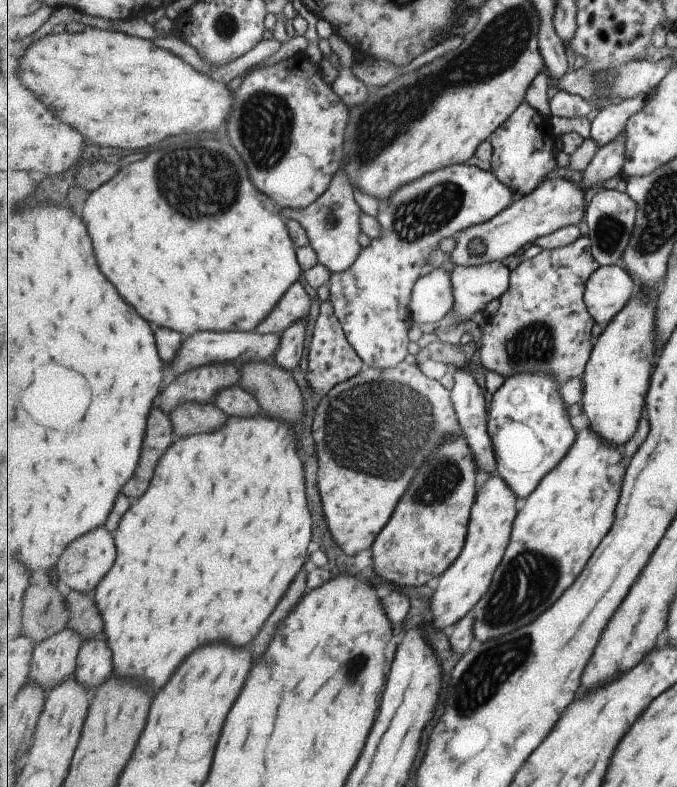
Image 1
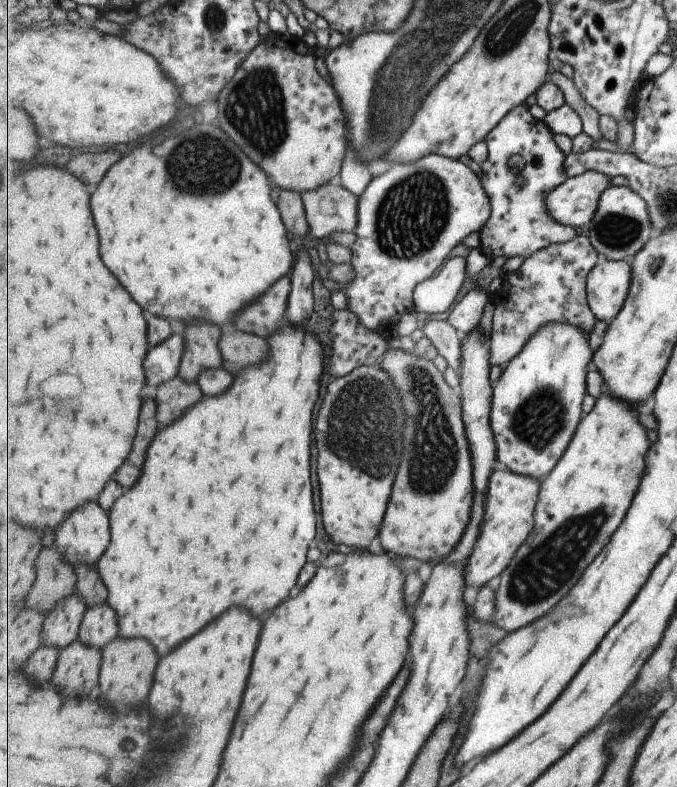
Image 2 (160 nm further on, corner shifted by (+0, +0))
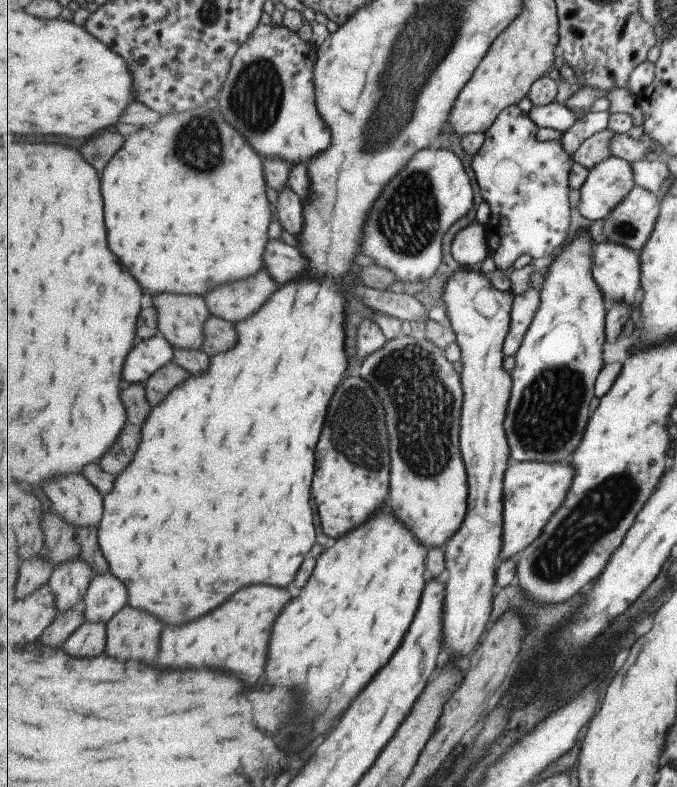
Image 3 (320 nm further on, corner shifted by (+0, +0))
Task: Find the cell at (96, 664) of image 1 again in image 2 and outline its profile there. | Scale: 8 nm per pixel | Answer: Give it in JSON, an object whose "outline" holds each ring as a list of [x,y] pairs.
{"outline":[[[107,600],[87,609],[80,626],[79,638],[85,644],[103,648],[117,636],[117,632],[119,632],[119,618]]]}

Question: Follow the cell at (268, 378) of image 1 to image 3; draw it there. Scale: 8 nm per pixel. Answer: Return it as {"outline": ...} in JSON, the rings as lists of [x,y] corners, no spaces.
{"outline":[[[211,314],[205,324],[205,342],[202,350],[209,356],[215,356],[215,354],[227,352],[227,348],[233,348],[235,344],[237,344],[235,326]]]}

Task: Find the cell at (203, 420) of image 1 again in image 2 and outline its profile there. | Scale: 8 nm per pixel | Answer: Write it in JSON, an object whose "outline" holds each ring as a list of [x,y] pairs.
{"outline":[[[180,374],[174,376],[169,382],[165,381],[165,384],[159,386],[157,420],[161,420],[161,426],[167,426],[201,398],[203,394],[197,382],[185,380]]]}

